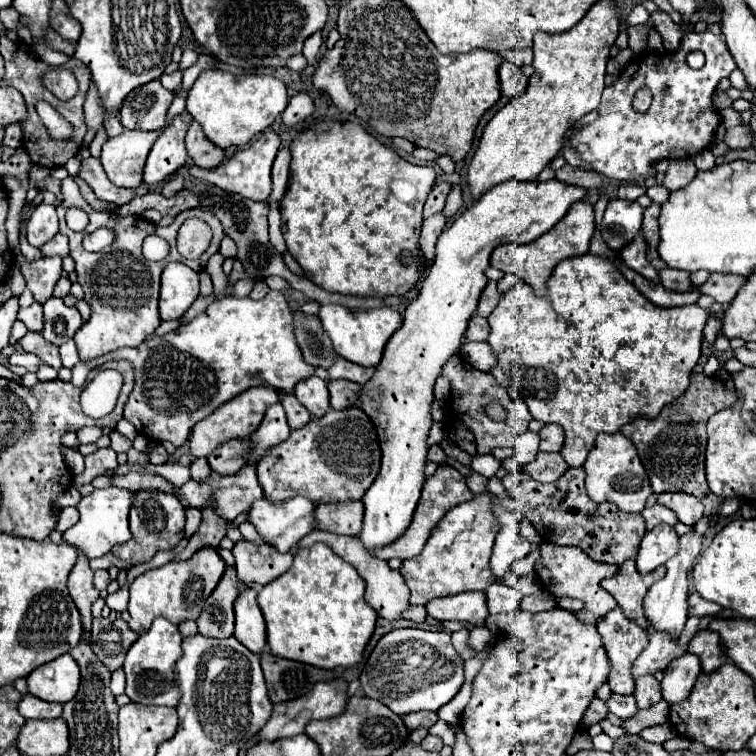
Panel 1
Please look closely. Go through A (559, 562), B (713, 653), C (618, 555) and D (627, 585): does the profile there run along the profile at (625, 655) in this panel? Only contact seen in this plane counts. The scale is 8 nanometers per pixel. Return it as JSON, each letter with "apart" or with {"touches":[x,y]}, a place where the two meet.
{"A":{"touches":[606,613]},"B":"apart","C":"apart","D":{"touches":[630,619]}}

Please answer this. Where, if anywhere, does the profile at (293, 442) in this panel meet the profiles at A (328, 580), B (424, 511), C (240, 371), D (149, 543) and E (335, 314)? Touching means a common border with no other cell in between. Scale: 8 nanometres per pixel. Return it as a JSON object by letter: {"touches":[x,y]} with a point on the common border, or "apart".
{"A":"apart","B":"apart","C":"apart","D":"apart","E":"apart"}

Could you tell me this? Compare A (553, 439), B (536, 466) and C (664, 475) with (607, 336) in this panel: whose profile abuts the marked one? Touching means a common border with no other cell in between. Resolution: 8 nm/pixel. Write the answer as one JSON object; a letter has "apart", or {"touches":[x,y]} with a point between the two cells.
{"A":{"touches":[563,432]},"B":{"touches":[564,459]},"C":{"touches":[662,407]}}

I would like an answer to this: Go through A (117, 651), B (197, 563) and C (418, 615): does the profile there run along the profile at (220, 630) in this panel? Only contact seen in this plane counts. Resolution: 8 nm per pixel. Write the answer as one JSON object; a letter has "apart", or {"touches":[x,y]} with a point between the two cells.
{"A":"apart","B":{"touches":[210,593]},"C":"apart"}

